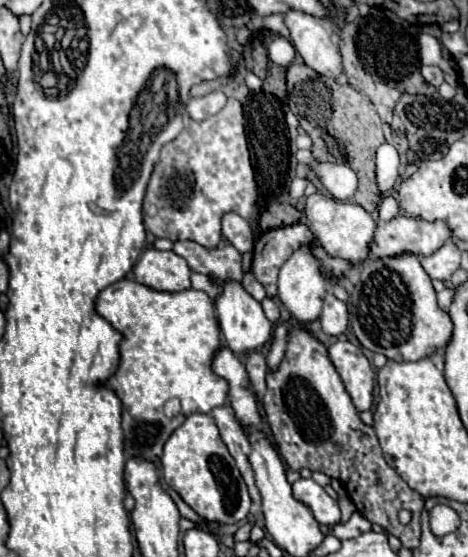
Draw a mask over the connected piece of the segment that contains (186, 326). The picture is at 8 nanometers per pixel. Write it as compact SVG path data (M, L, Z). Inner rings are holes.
M120 279L100 291L96 299L96 313L104 317L124 339L120 341L120 361L116 373L104 383L122 401L122 429L124 429L124 453L126 457L138 457L154 463L160 469L162 447L176 427L192 413L210 413L214 407L226 403L228 383L212 373L212 357L220 349L220 329L214 317L214 305L204 291L186 289L180 293L154 291L146 285L138 285L132 279ZM168 399L180 399L184 417L166 419L164 403Z

